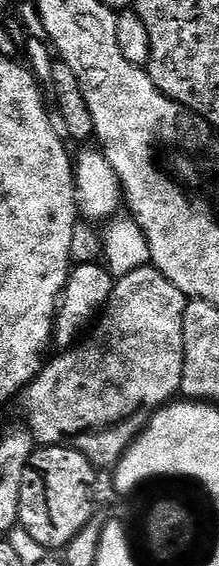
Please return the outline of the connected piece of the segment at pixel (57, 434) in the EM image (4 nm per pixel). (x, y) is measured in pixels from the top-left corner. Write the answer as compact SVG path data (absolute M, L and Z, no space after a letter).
M152 265L127 273L123 285L125 287L114 286L109 303L96 324L97 332L95 327L84 341L57 353L61 355L54 354L19 396L24 422L33 434L34 444L70 447L83 453L98 469L116 468L125 450L137 440L155 412L178 398L183 381L183 313L187 296Z

